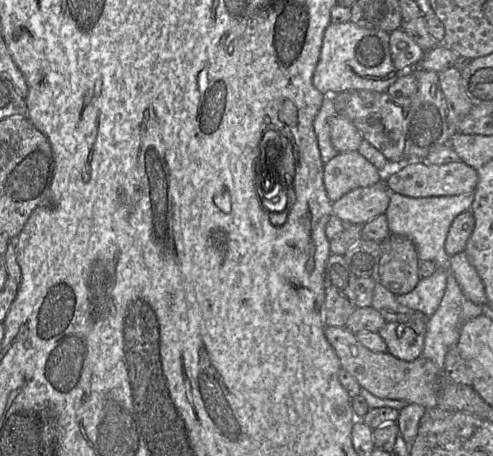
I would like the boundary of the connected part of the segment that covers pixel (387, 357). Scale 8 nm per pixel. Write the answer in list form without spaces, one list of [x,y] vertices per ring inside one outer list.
[[[328,326],[325,337],[339,358],[341,370],[351,374],[361,388],[370,394],[392,400],[403,400],[431,409],[437,407],[441,382],[441,369],[431,360],[418,357],[414,361],[402,361],[390,353],[373,352],[365,348],[345,327]]]

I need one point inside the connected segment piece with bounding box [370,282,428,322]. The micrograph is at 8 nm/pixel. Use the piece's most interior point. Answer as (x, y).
(385, 302)

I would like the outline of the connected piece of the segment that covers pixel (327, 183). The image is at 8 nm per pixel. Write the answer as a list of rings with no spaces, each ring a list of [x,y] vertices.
[[[357,150],[338,153],[324,164],[323,183],[331,202],[356,188],[381,181],[385,181],[385,175]]]

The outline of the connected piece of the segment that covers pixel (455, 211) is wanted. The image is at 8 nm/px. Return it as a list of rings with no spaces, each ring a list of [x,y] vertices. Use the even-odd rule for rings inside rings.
[[[474,192],[456,196],[433,196],[411,198],[390,193],[390,202],[385,212],[391,234],[409,238],[415,245],[420,261],[432,261],[437,268],[448,270],[449,256],[445,250],[445,240],[453,220],[471,208]]]

